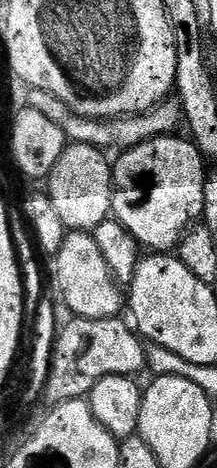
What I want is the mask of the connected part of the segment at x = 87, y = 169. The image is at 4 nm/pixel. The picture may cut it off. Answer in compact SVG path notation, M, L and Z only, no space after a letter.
M69 143L46 178L48 197L58 210L65 229L87 232L109 219L112 210L112 170L113 165L101 149L92 144Z

